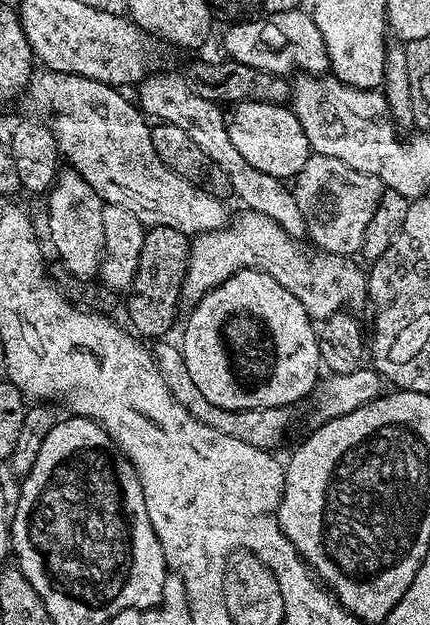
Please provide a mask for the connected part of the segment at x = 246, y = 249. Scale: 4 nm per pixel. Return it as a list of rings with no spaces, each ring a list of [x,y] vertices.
[[[247,209],[241,210],[241,212],[237,219],[235,216],[227,225],[219,227],[216,231],[204,231],[191,240],[188,248],[188,268],[180,290],[181,300],[185,304],[199,303],[204,294],[213,291],[218,285],[222,285],[222,281],[226,281],[234,273],[261,271],[274,277],[274,281],[278,281],[278,285],[282,285],[282,289],[290,289],[290,293],[294,293],[294,297],[298,297],[298,301],[302,301],[306,313],[314,321],[322,321],[345,309],[356,309],[352,307],[360,307],[363,303],[365,306],[368,299],[368,276],[365,268],[362,269],[355,263],[357,261],[355,258],[346,255],[331,255],[328,251],[319,249],[313,250],[314,253],[311,255],[303,247],[305,244],[301,240],[296,239],[293,235],[287,235],[277,223],[270,221],[270,217]]]

